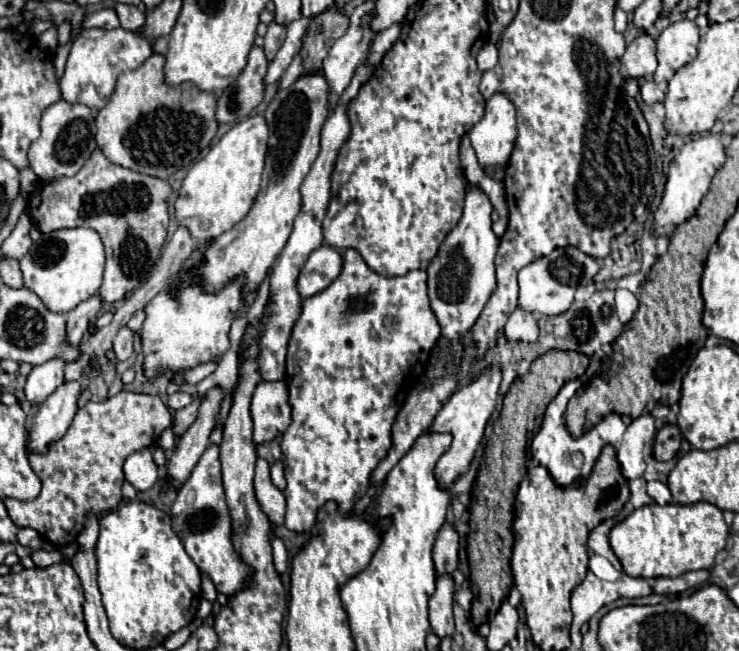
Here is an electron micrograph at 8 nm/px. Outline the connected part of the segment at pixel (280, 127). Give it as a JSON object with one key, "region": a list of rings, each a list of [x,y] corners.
{"region":[[[318,72],[302,76],[298,78],[298,82],[294,82],[294,86],[276,92],[274,100],[268,104],[264,116],[270,126],[270,140],[260,194],[250,214],[246,214],[246,218],[232,226],[226,234],[214,238],[204,252],[206,264],[198,272],[204,276],[202,284],[208,292],[220,290],[238,274],[246,274],[246,288],[256,290],[262,284],[268,268],[280,256],[292,232],[294,218],[298,216],[302,206],[300,184],[320,150],[320,130],[330,114],[328,96],[330,84],[324,74]]]}

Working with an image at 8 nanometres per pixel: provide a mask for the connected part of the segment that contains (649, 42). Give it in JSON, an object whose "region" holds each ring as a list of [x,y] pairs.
{"region":[[[640,34],[620,60],[620,74],[628,78],[644,78],[656,70],[656,44],[648,34]]]}

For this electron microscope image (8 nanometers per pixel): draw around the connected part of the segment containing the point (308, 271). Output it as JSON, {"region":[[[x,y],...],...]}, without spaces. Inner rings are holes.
{"region":[[[322,244],[310,254],[298,276],[298,294],[310,298],[322,292],[342,270],[342,256],[336,248]]]}

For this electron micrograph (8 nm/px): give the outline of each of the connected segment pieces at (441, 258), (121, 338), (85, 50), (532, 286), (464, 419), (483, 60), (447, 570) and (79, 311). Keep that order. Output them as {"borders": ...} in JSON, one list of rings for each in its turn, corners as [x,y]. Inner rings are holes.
{"borders":[[[[468,184],[464,212],[458,226],[446,236],[442,242],[438,256],[428,266],[428,296],[432,310],[442,326],[442,338],[448,340],[438,352],[432,354],[424,376],[420,378],[422,386],[430,384],[436,378],[448,376],[450,366],[460,366],[464,356],[462,338],[470,332],[476,318],[480,316],[484,304],[488,302],[490,294],[496,288],[496,274],[494,274],[494,258],[498,250],[498,236],[492,232],[490,214],[494,212],[488,196],[478,190],[478,186]]],[[[120,328],[120,332],[114,338],[114,354],[118,360],[128,360],[132,356],[132,344],[134,344],[134,332],[130,328]]],[[[84,28],[72,42],[72,50],[64,74],[60,78],[62,98],[72,104],[84,104],[92,110],[100,110],[112,96],[118,74],[122,70],[138,68],[148,56],[152,56],[152,44],[144,36],[138,36],[122,28],[116,30]]],[[[556,248],[552,254],[542,256],[520,270],[518,306],[526,312],[536,312],[536,314],[544,314],[544,316],[564,314],[570,308],[570,304],[574,302],[576,286],[580,286],[582,278],[594,278],[598,268],[600,268],[598,262],[594,258],[590,258],[588,254],[580,252],[578,248]]],[[[492,364],[478,378],[474,378],[468,386],[456,390],[452,394],[452,398],[446,402],[446,406],[436,414],[432,430],[450,432],[454,436],[450,450],[436,464],[436,478],[438,478],[442,488],[448,488],[470,466],[470,460],[472,460],[472,456],[474,456],[474,452],[476,452],[476,448],[484,436],[486,422],[494,412],[500,382],[502,382],[502,370],[500,370],[500,366]]],[[[488,42],[478,54],[478,68],[482,72],[486,72],[486,70],[492,70],[496,66],[496,62],[498,62],[498,50],[494,44]]],[[[444,524],[438,532],[432,560],[438,576],[454,574],[454,570],[458,568],[458,534],[450,524]]],[[[96,294],[94,298],[88,298],[86,302],[78,304],[72,312],[68,312],[68,322],[66,322],[66,342],[76,346],[80,344],[84,332],[88,330],[90,316],[96,316],[102,308],[102,300]]]]}

